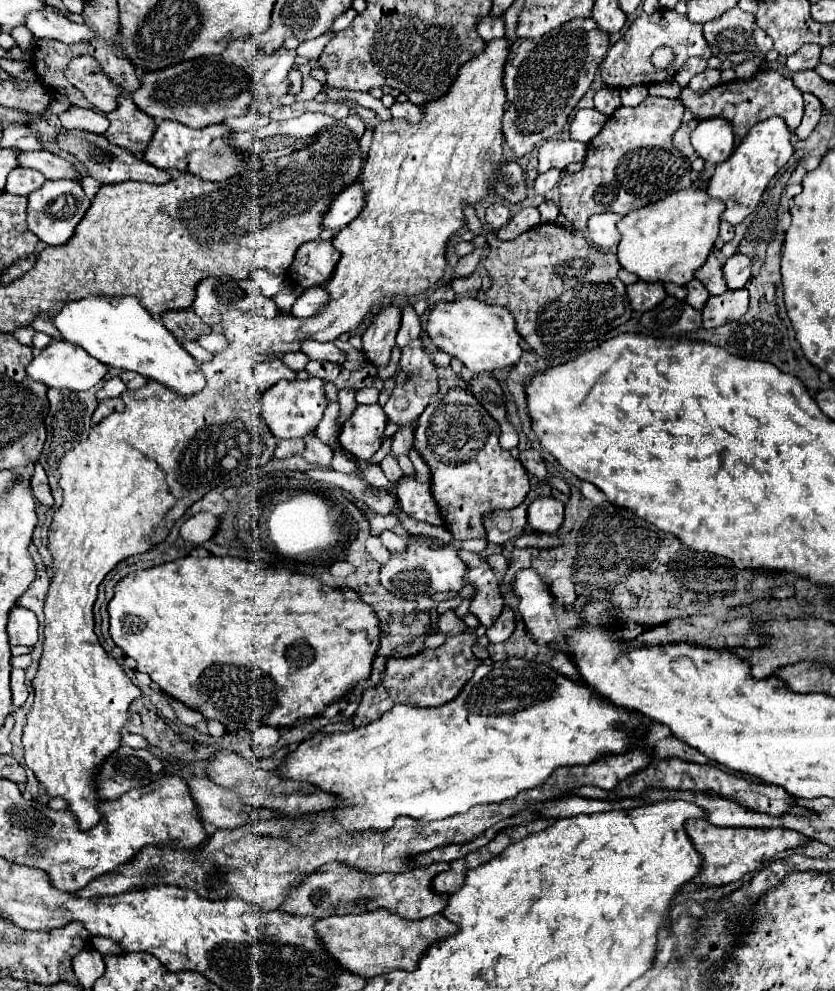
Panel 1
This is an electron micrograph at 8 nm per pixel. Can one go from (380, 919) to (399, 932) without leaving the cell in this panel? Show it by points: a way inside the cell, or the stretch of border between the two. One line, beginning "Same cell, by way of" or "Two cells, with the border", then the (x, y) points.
Same cell, by way of (390, 924)

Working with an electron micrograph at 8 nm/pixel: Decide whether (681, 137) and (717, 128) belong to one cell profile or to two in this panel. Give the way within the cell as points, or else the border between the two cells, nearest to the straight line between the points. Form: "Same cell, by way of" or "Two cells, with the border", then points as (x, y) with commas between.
Two cells, with the border (697, 156), (696, 150), (692, 147), (691, 134), (698, 126), (698, 123), (700, 123), (700, 120)

